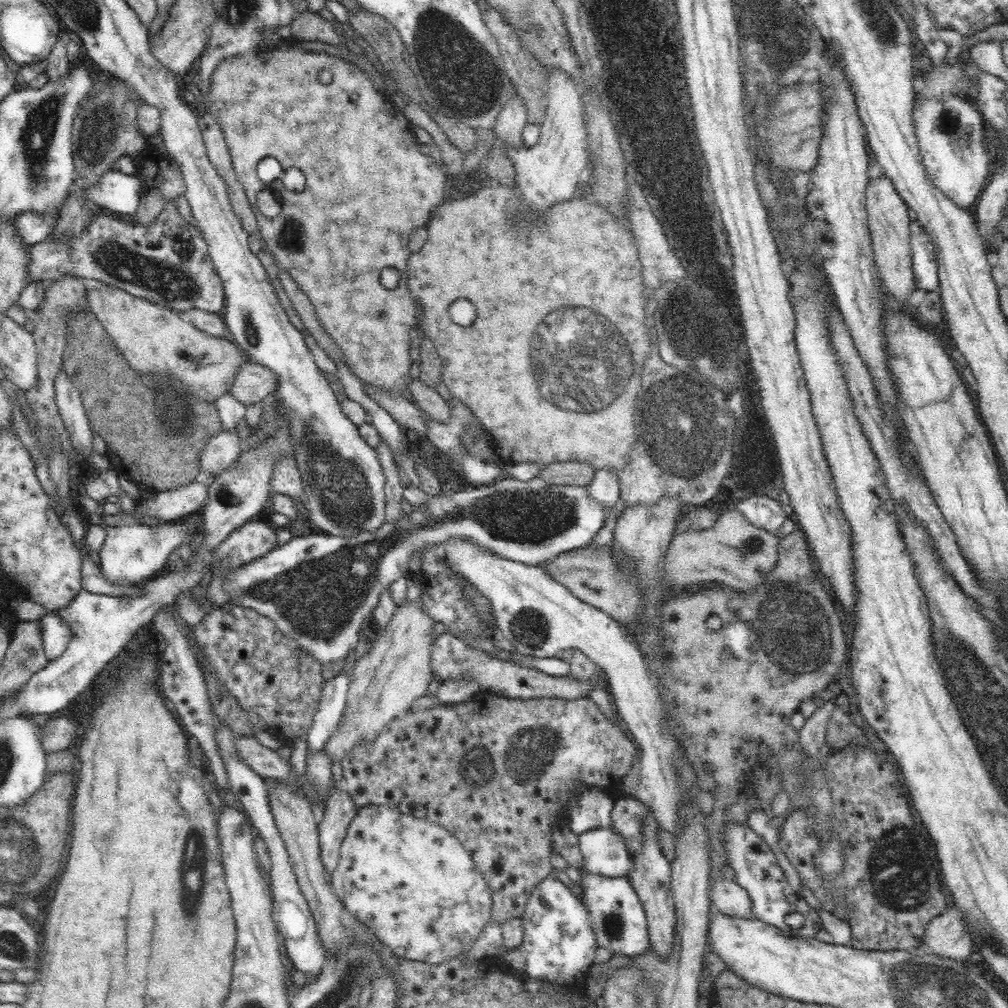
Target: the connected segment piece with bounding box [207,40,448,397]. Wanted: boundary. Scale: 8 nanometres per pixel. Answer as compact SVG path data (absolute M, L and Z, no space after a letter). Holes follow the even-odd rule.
M282 40L282 46L278 46L276 50L264 50L264 52L254 52L254 54L244 54L238 58L232 58L230 62L226 62L226 70L218 70L219 66L214 69L211 76L209 86L209 94L207 96L207 110L216 118L218 125L222 128L226 145L232 160L232 167L235 170L238 182L244 187L248 201L254 209L258 228L262 233L263 243L266 243L268 253L276 260L279 269L288 271L293 278L300 283L304 293L308 295L316 317L320 321L320 325L326 329L326 333L338 343L342 353L344 353L346 364L349 365L353 373L364 384L377 386L378 388L387 388L396 394L404 397L404 388L408 387L410 380L410 366L413 363L410 359L408 350L410 348L410 330L418 326L417 310L414 299L412 298L410 289L408 288L408 270L406 270L406 260L410 256L408 250L408 238L414 232L414 228L424 226L430 220L430 212L440 206L444 200L444 188L446 186L447 172L432 156L424 155L418 152L418 144L410 134L410 124L406 120L406 116L402 116L400 110L394 108L392 100L378 94L378 90L374 90L372 82L368 80L368 76L362 70L334 70L332 64L336 64L338 58L332 57L327 53L314 53L308 50L302 50L298 44L290 44L286 40ZM320 72L332 72L332 82L328 86L324 86L318 76ZM266 156L276 156L282 162L282 168L288 170L290 166L300 168L306 174L306 186L294 194L294 190L286 190L280 178L274 180L270 184L264 184L258 174L256 174L257 165ZM269 187L274 194L280 194L280 202L282 202L281 213L273 219L268 219L258 211L256 207L257 195ZM388 266L396 266L396 270L400 272L400 284L394 290L386 290L380 284L380 272L382 268Z

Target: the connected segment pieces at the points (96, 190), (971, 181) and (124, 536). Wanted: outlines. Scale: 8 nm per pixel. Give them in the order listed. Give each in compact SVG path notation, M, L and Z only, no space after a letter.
M107 170L98 185L89 187L87 198L104 208L135 217L144 191L136 175Z
M917 93L913 112L918 149L928 178L954 204L968 207L984 190L993 161L985 144L987 127L976 103L966 95L938 100Z
M200 511L185 515L180 524L166 521L156 526L148 526L137 522L128 526L110 526L104 524L106 536L98 564L102 576L118 586L134 586L144 578L162 573L173 550L182 543L189 543L191 534L198 532L202 521Z

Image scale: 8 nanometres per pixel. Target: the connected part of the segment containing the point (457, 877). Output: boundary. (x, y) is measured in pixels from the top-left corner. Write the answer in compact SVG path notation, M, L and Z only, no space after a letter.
M368 804L357 807L356 816L352 818L352 822L350 822L347 828L346 836L341 842L339 861L334 869L334 874L332 874L332 882L330 884L345 908L357 918L358 922L373 928L375 935L398 958L426 962L432 965L440 964L442 961L467 953L472 944L478 940L478 936L482 934L482 931L486 928L492 917L493 900L491 890L487 887L485 879L474 864L470 853L464 848L464 845L436 821L430 822L426 819L419 819L412 813L400 814L388 805Z

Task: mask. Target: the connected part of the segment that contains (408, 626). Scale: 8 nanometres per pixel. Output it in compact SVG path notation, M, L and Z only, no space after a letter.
M420 598L414 602L404 600L400 606L397 606L394 612L394 618L390 620L390 625L384 628L384 632L377 636L373 642L372 648L356 662L354 674L352 674L351 684L347 692L345 709L332 734L332 738L324 746L324 752L331 758L332 762L340 762L352 751L359 743L363 741L374 741L382 731L396 716L402 716L412 706L412 702L428 691L428 684L433 679L433 671L430 667L430 650L435 642L433 636L433 627L435 622L421 606Z

